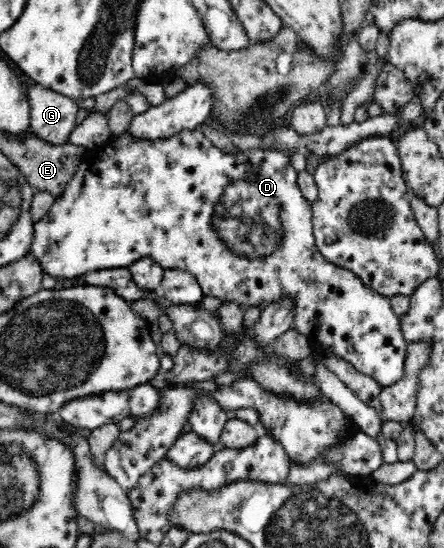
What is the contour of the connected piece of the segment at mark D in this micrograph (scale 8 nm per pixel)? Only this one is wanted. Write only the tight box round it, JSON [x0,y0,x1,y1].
[31,129,408,386]

